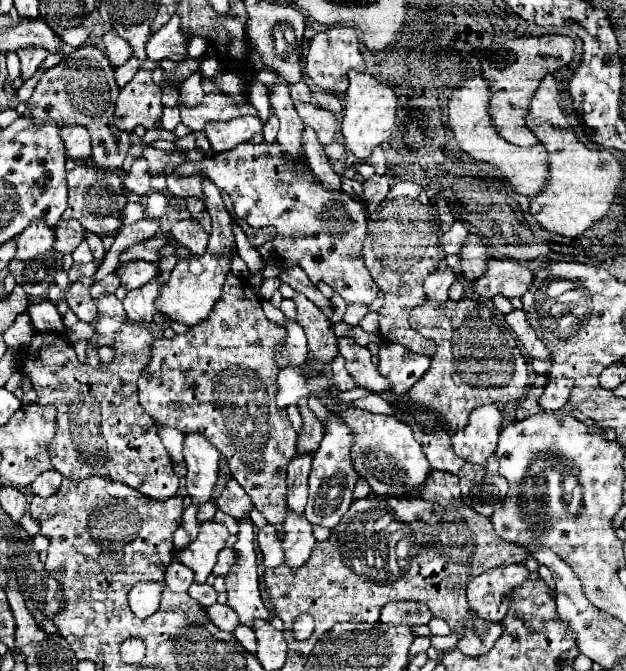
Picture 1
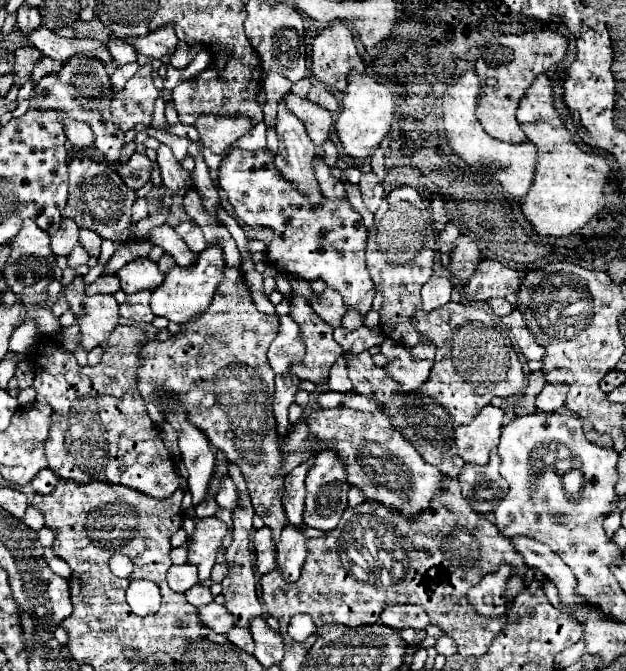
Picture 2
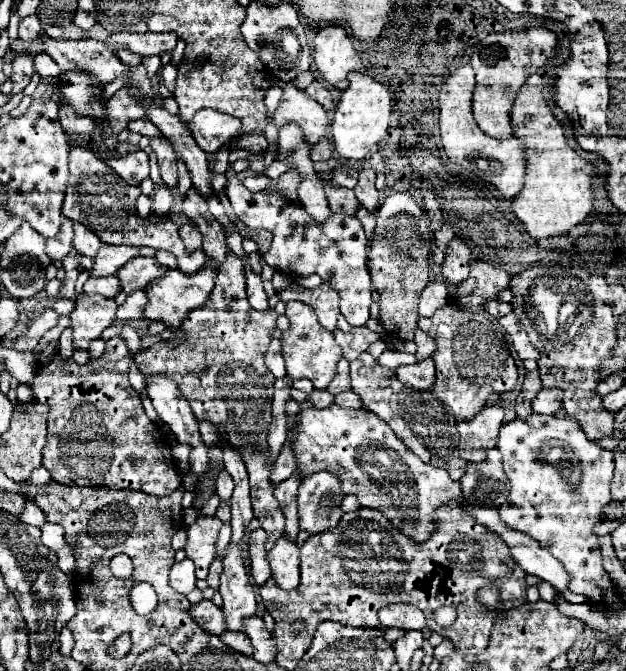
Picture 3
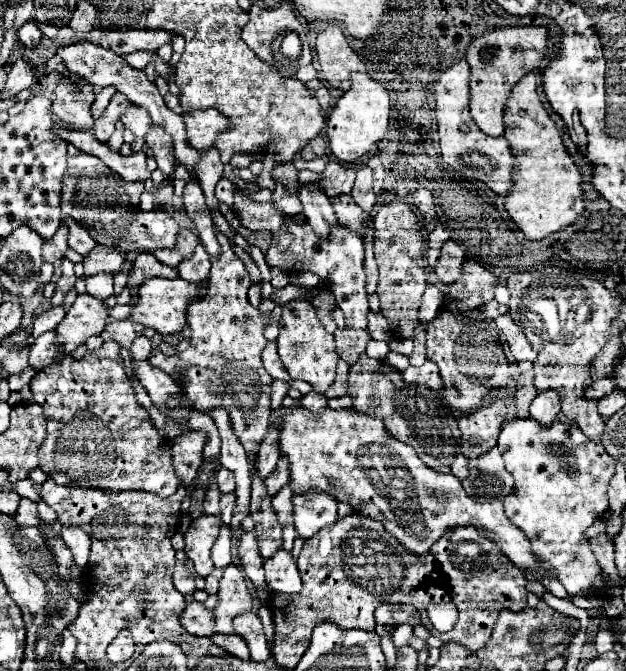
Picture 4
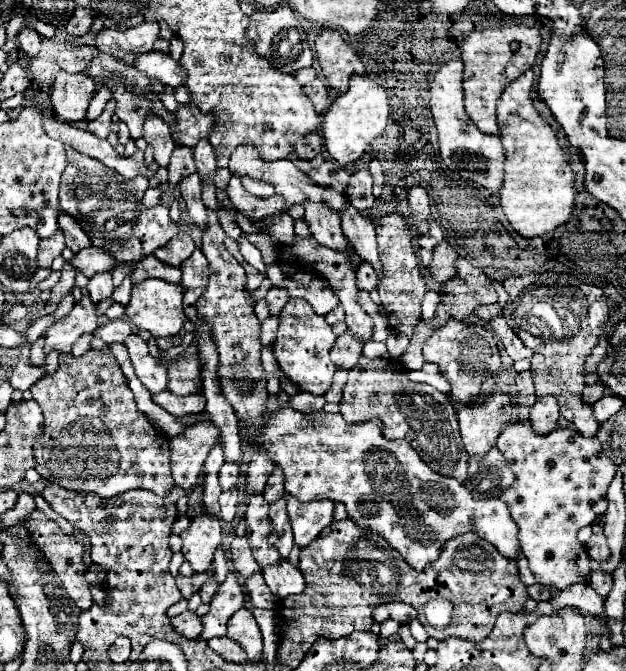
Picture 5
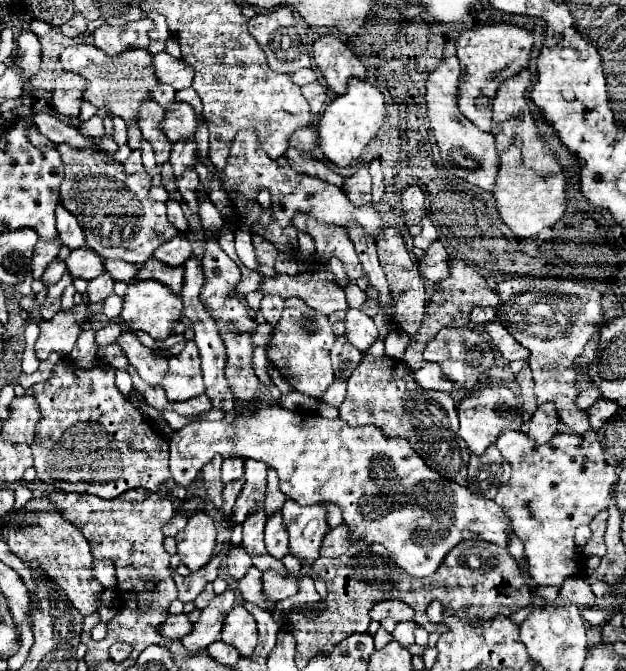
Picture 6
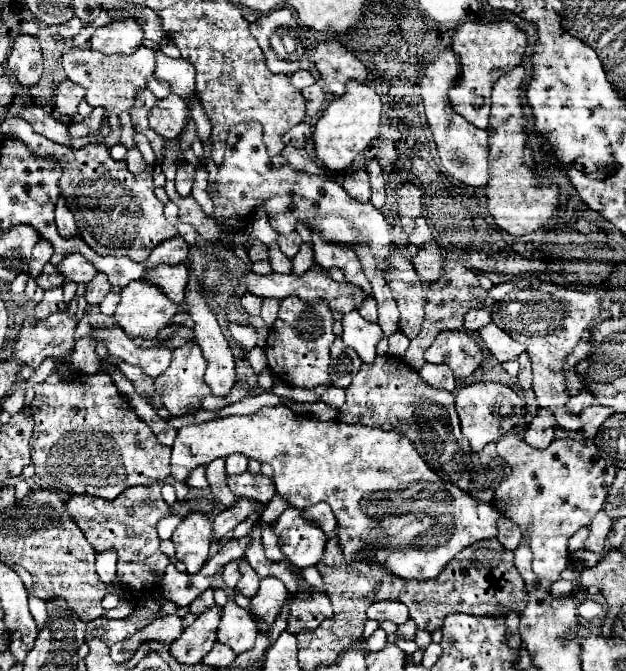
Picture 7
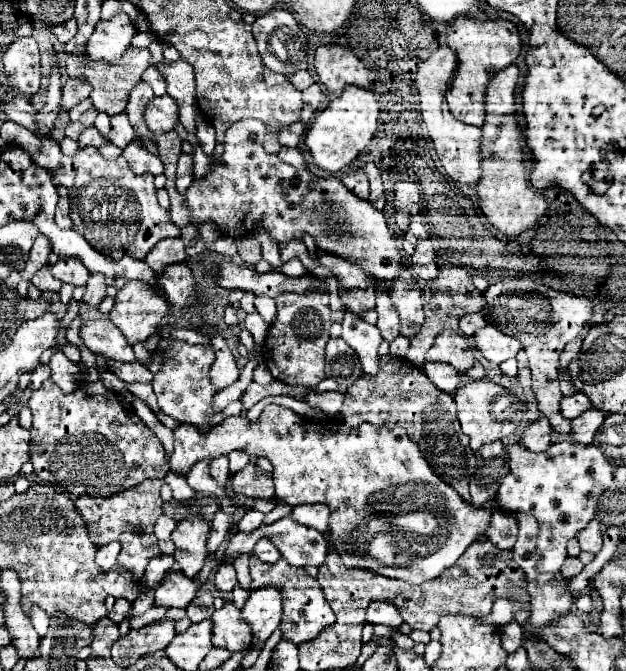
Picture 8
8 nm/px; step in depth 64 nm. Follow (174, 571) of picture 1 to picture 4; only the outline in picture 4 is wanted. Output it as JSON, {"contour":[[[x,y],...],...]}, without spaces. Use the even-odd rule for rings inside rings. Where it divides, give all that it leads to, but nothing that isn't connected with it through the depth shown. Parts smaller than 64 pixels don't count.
{"contour":[[[178,562],[174,566],[174,578],[172,578],[174,586],[178,592],[182,594],[192,594],[196,590],[196,584],[194,584],[194,576],[188,572],[188,568],[184,566],[184,562]]]}

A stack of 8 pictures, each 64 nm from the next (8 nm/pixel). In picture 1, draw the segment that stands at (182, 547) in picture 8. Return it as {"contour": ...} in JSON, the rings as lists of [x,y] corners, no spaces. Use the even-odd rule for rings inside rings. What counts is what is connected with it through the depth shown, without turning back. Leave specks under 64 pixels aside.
{"contour":[[[208,520],[208,522],[200,524],[198,538],[192,544],[188,544],[186,550],[180,552],[180,562],[194,570],[194,574],[196,574],[194,580],[198,584],[204,584],[206,578],[210,576],[210,572],[216,564],[216,556],[226,546],[228,536],[230,534],[224,524]]]}

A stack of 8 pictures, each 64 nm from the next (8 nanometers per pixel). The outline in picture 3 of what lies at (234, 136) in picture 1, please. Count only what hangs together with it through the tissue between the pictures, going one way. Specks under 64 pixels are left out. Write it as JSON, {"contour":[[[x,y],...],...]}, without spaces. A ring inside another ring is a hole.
{"contour":[[[204,108],[194,114],[194,118],[188,122],[188,128],[196,144],[204,152],[214,154],[234,138],[234,132],[238,132],[240,124],[238,120],[234,120],[234,116],[226,116],[218,110]]]}

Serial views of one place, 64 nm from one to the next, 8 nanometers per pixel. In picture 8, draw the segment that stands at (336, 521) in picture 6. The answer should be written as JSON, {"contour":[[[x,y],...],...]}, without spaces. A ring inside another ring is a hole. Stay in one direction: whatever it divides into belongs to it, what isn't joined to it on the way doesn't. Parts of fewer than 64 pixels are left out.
{"contour":[[[304,504],[304,506],[292,508],[292,516],[302,526],[310,526],[310,528],[316,528],[318,532],[326,532],[330,512],[326,504]]]}

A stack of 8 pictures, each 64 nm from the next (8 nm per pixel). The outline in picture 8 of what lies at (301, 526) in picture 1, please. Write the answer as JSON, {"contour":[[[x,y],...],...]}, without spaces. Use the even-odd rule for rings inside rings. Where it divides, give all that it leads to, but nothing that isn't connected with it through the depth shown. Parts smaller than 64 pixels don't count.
{"contour":[[[276,588],[252,592],[242,608],[242,620],[252,628],[252,650],[262,650],[270,634],[278,628],[282,616],[282,600]]]}

